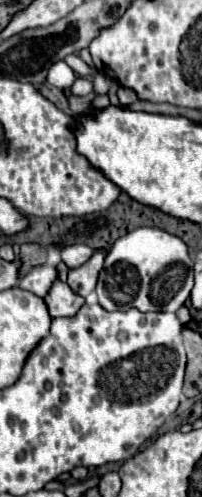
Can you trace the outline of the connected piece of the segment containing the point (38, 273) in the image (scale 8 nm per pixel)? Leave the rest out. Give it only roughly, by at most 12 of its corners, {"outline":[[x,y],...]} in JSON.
{"outline":[[57,265],[33,267],[19,287],[45,297],[57,281]]}

